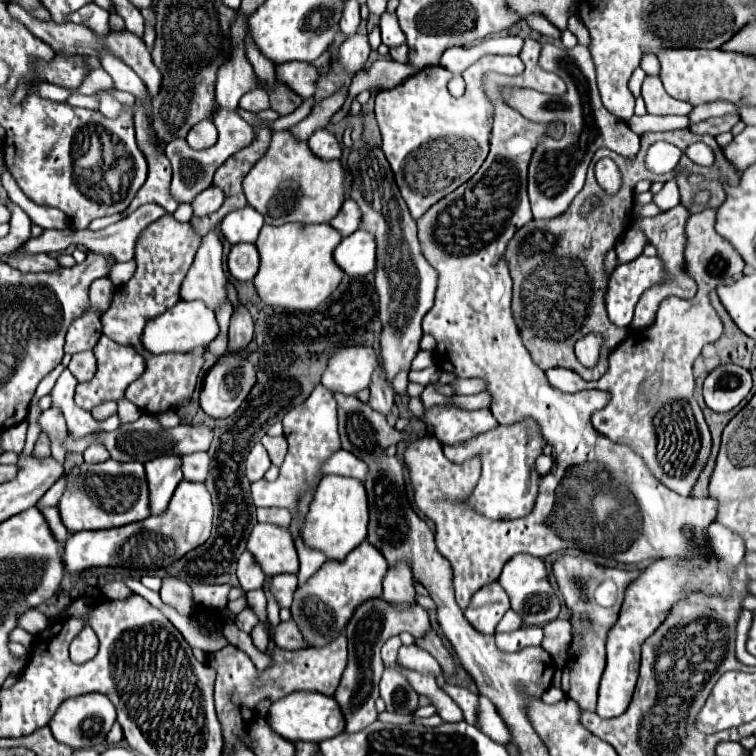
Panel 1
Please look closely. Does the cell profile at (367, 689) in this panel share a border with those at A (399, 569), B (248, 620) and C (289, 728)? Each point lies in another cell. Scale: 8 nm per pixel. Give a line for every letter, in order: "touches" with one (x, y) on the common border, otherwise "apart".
A: touches (396, 605)
B: apart
C: touches (343, 711)

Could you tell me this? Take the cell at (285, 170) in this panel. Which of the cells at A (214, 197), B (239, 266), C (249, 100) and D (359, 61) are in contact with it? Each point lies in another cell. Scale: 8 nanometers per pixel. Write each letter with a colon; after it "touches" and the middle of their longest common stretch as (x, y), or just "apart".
A: apart
B: apart
C: apart
D: apart

